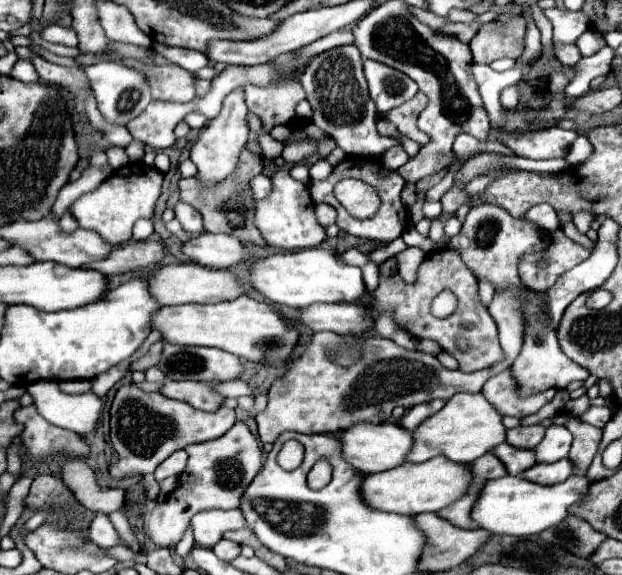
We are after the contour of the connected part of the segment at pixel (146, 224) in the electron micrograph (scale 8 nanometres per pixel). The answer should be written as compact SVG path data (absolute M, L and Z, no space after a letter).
M139 219L135 223L135 229L133 229L133 239L143 241L143 239L147 239L151 235L153 235L153 221L151 219Z

